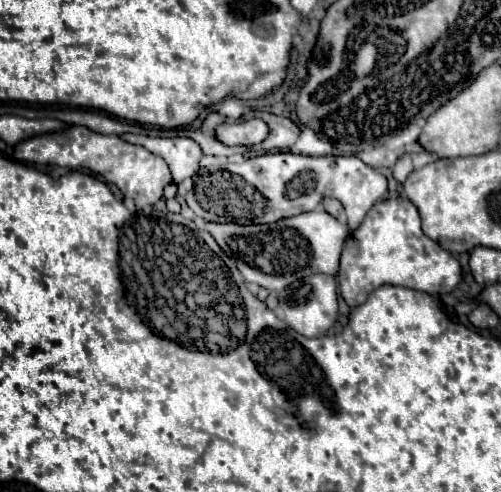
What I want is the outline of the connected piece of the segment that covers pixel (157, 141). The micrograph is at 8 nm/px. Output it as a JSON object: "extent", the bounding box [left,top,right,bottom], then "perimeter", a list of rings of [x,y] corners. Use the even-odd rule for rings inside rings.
{"extent":[121,135,203,183],"perimeter":[[[121,135],[123,141],[141,145],[151,153],[161,155],[171,169],[173,183],[181,183],[187,177],[193,177],[199,169],[199,161],[203,157],[201,147],[189,137],[147,137],[147,135]]]}

